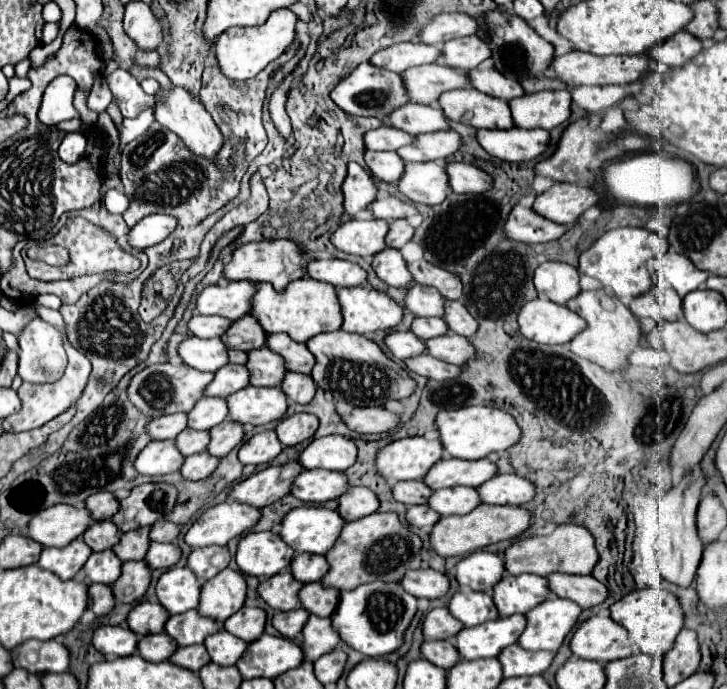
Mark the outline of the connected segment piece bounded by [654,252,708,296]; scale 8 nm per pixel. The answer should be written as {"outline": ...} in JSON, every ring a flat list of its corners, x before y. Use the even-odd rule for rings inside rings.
{"outline":[[668,252,662,264,654,266,654,274,662,276,680,296,698,290,708,278,708,272,698,270,686,256,680,256,676,252]]}

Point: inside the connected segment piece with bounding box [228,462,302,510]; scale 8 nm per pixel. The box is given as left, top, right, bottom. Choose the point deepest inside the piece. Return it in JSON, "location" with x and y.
{"location":[268,485]}

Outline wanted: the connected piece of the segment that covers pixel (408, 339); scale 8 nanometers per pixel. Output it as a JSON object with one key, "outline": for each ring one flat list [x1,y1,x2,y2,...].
{"outline":[[390,332,384,338,384,344,392,352,392,356,400,360,406,360,424,352,424,342,416,338,412,332]]}

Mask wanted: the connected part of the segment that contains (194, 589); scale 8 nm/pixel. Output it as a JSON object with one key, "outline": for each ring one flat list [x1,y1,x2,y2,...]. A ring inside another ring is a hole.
{"outline":[[170,568,164,572,156,584,158,602,166,608,166,612,182,614,198,606,200,584,190,568]]}

